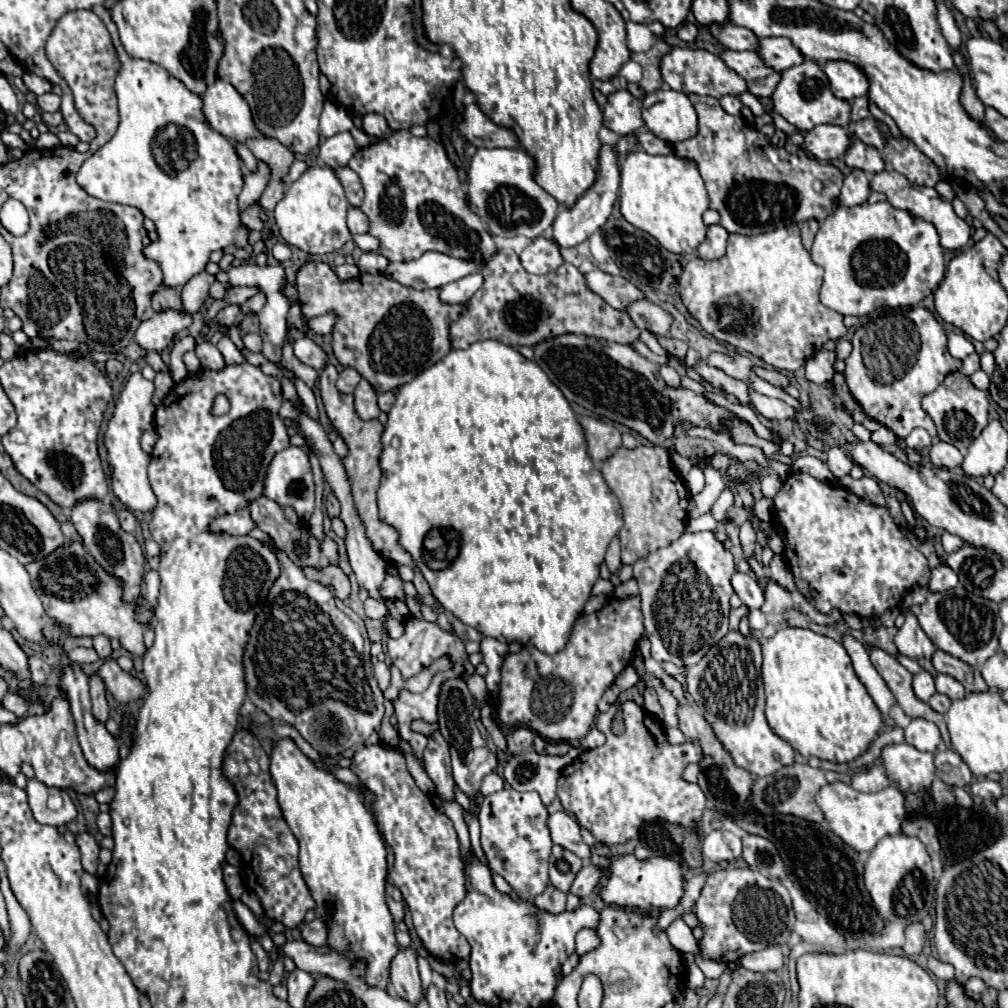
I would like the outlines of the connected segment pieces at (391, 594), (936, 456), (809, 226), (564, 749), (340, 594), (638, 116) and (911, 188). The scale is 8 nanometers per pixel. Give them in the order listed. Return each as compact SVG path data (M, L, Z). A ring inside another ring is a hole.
M386 574L382 592L384 592L384 596L390 598L390 600L392 600L392 598L404 600L404 590L402 590L402 580L400 580L400 578L394 578L394 576L388 576L388 574Z
M936 442L930 448L930 460L936 468L956 468L962 464L962 454L958 448L946 442Z
M808 220L808 222L798 224L798 226L800 226L800 234L802 234L802 244L804 244L806 250L810 250L812 240L814 240L814 236L818 232L818 222L816 220Z
M536 736L534 738L534 750L540 752L540 754L548 754L548 756L564 756L564 754L568 754L570 746L568 744L552 744L552 742L542 740L540 736Z
M328 562L328 564L322 566L322 568L310 568L310 566L306 566L306 568L302 568L302 570L304 570L304 574L306 574L310 580L316 580L316 582L324 584L336 598L348 600L348 596L350 596L350 580L348 580L348 576L342 572L340 566Z
M616 90L608 96L606 106L602 108L604 126L620 136L628 136L644 128L642 118L642 100L634 98L628 90Z
M884 170L884 172L880 172L880 174L874 174L872 180L870 180L870 188L872 188L874 192L886 194L888 202L890 202L894 208L906 210L910 216L934 224L936 230L938 230L938 234L940 234L940 244L942 244L942 248L956 252L956 250L962 250L962 248L968 244L968 240L970 240L970 226L968 226L962 218L956 216L952 204L946 202L946 200L940 198L940 196L928 196L928 194L924 192L924 186L910 184L904 176L900 176L900 172L896 172L896 170Z

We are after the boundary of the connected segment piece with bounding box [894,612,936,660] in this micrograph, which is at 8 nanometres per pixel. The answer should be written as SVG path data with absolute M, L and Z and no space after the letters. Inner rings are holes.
M914 612L906 614L906 622L894 636L894 644L900 650L900 654L914 658L914 660L920 660L920 658L930 660L936 652L936 646L928 640L924 630L918 626Z

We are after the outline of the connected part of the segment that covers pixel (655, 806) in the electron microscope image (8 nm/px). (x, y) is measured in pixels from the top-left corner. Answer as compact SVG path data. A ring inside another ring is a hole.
M624 702L622 706L622 716L626 730L624 734L616 736L610 730L612 718L616 714L616 706L612 704L610 710L598 714L596 717L596 727L606 735L606 744L594 750L582 752L568 768L562 770L562 778L558 780L558 798L564 806L566 812L574 814L578 824L582 828L588 828L596 840L602 844L618 844L634 838L644 822L652 820L668 820L672 824L680 826L690 826L694 820L700 820L704 808L706 808L706 796L696 784L688 784L682 780L682 770L686 764L700 762L700 744L696 742L684 742L680 746L670 746L664 738L664 732L652 716L648 716L640 706L634 702Z

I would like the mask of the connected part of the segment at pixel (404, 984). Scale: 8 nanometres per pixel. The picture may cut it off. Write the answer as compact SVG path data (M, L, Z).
M400 948L400 952L392 960L390 972L394 994L402 1000L408 1000L412 1006L418 1006L418 1002L424 1000L424 990L416 966L416 950Z

